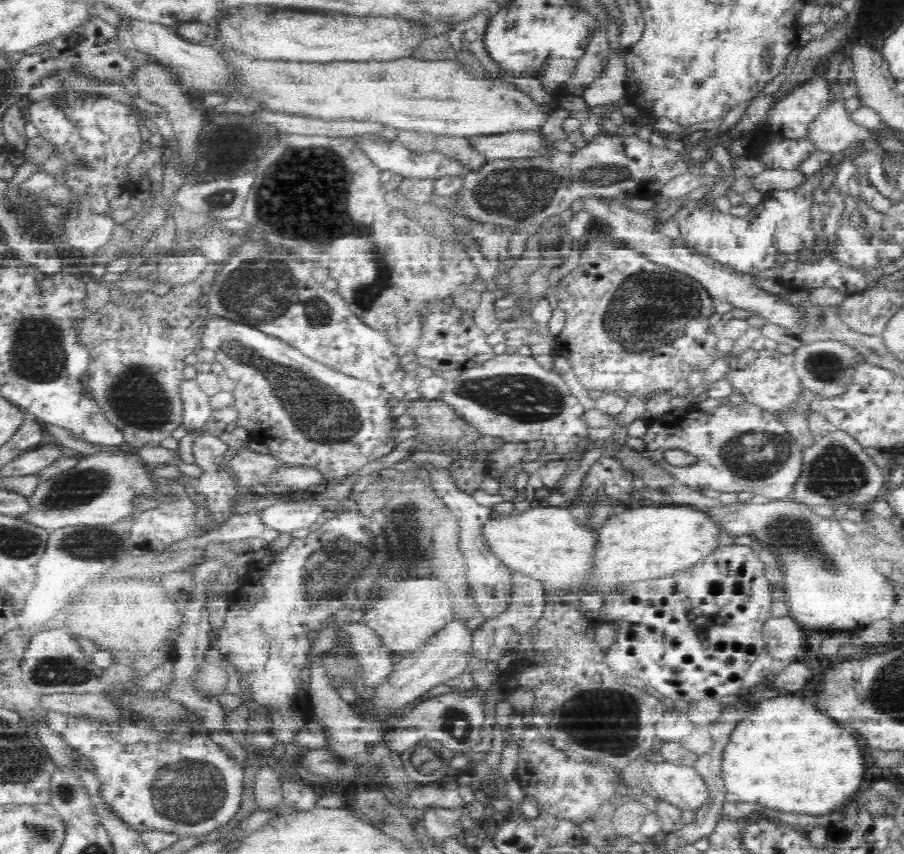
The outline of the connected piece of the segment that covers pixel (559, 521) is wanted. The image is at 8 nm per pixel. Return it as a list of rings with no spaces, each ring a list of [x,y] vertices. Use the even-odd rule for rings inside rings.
[[[526,500],[526,512],[500,520],[488,520],[482,526],[482,538],[488,550],[502,562],[512,574],[522,573],[538,578],[550,590],[550,594],[567,596],[564,590],[575,590],[578,582],[586,578],[591,555],[597,542],[597,533],[578,525],[566,505],[538,503],[534,508]]]

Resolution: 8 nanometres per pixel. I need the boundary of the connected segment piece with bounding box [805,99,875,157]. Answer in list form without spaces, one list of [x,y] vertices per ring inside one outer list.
[[[834,99],[810,120],[805,136],[814,150],[840,157],[859,146],[862,140],[872,138],[874,134],[855,121],[846,110],[843,99]]]

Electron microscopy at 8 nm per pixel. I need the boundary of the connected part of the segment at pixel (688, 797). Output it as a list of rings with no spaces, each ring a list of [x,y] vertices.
[[[668,761],[644,762],[644,774],[649,784],[647,791],[657,800],[666,801],[682,811],[696,813],[706,810],[708,787],[694,766],[684,766]]]

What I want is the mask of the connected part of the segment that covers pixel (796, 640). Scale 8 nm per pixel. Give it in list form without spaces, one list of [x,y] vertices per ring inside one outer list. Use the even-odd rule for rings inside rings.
[[[777,612],[766,619],[761,631],[765,650],[774,660],[792,663],[808,657],[808,638],[790,617]]]

